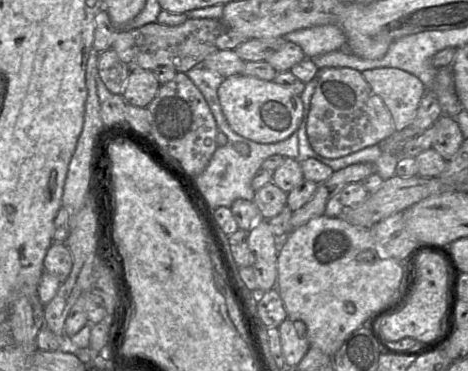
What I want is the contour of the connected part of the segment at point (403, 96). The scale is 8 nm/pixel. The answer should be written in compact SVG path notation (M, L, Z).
M380 67L361 73L391 113L395 131L409 127L427 91L422 81L398 68Z

